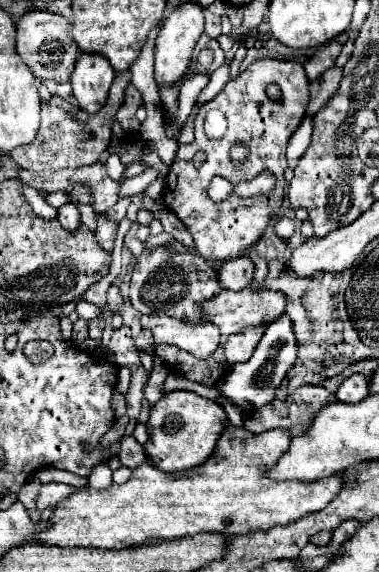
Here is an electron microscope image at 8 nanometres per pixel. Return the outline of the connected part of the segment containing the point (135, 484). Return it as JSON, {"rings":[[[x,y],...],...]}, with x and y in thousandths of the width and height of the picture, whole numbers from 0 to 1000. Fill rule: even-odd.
{"rings":[[[596,747],[591,750],[591,757],[586,757],[586,764],[580,764],[580,771],[575,771],[575,778],[570,778],[570,788],[565,788],[565,795],[544,806],[544,809],[533,809],[533,813],[522,813],[517,820],[522,820],[522,827],[517,830],[496,830],[496,827],[433,827],[433,823],[422,823],[422,820],[406,820],[396,809],[380,809],[375,816],[364,816],[354,827],[348,827],[348,834],[343,834],[343,841],[332,841],[327,848],[296,848],[296,851],[285,851],[285,855],[243,855],[243,851],[222,851],[222,855],[206,855],[206,858],[195,858],[190,865],[179,865],[174,872],[164,872],[164,876],[153,876],[153,883],[148,883],[148,890],[142,890],[142,900],[132,904],[132,914],[137,914],[137,921],[127,921],[127,925],[116,925],[106,935],[100,935],[100,942],[111,946],[111,949],[121,949],[121,953],[174,953],[174,956],[269,956],[269,960],[327,960],[327,956],[354,956],[354,953],[375,953],[375,949],[385,949],[391,942],[475,942],[475,939],[507,939],[507,935],[522,935],[522,932],[586,932],[586,935],[654,935],[654,932],[675,932],[675,928],[712,928],[712,925],[723,925],[723,921],[744,921],[744,918],[765,918],[765,914],[776,914],[776,911],[786,911],[786,907],[797,907],[802,900],[813,900],[813,897],[834,897],[834,893],[850,893],[897,858],[902,858],[902,851],[918,844],[918,834],[908,834],[908,827],[881,827],[881,830],[871,830],[871,834],[860,834],[860,837],[844,837],[844,841],[823,841],[823,844],[807,844],[807,841],[723,841],[723,837],[712,837],[707,834],[707,823],[728,813],[728,806],[744,799],[744,792],[755,792],[755,785],[765,781],[765,771],[770,771],[770,764],[765,764],[765,757],[755,753],[755,750],[712,750],[712,753],[697,753],[697,757],[660,757],[660,753],[649,753],[644,747]]]}

